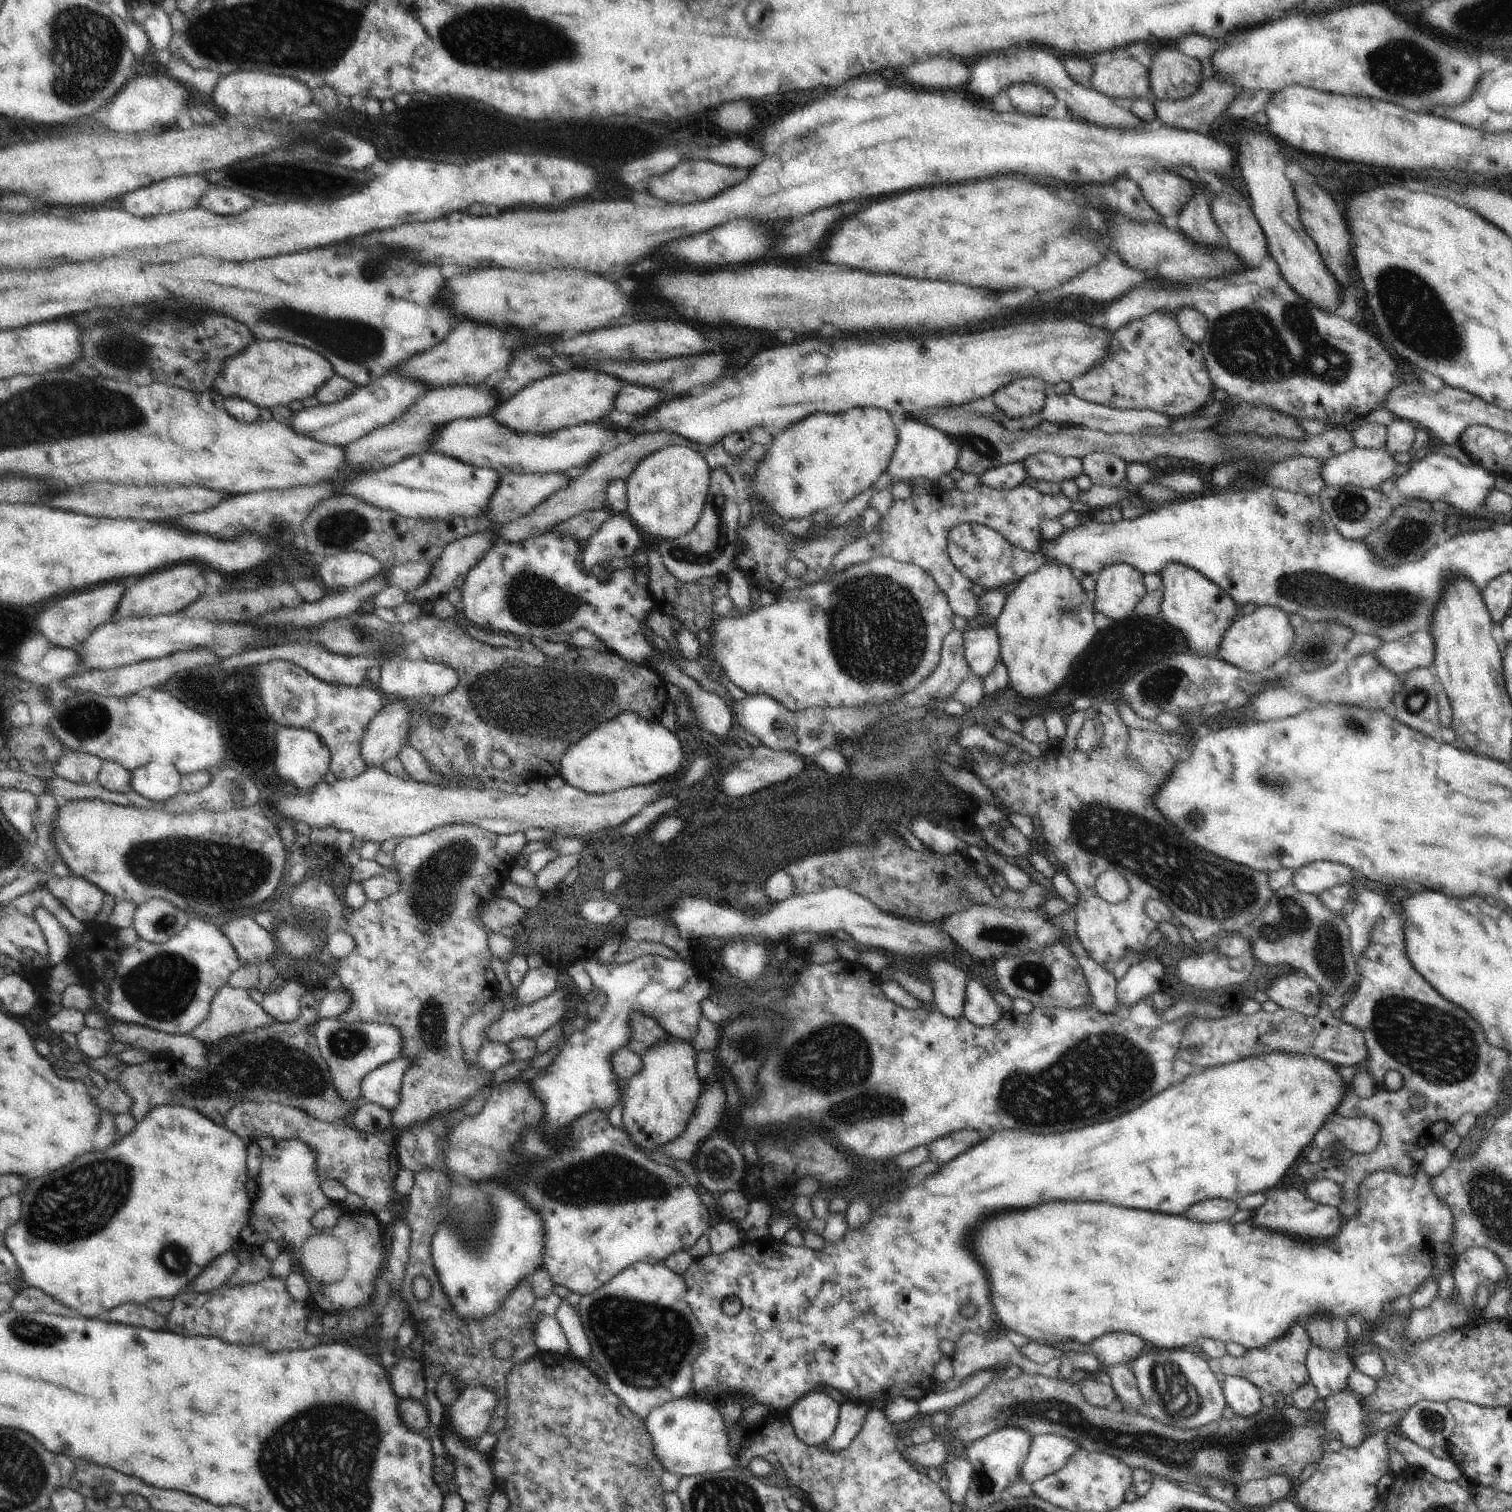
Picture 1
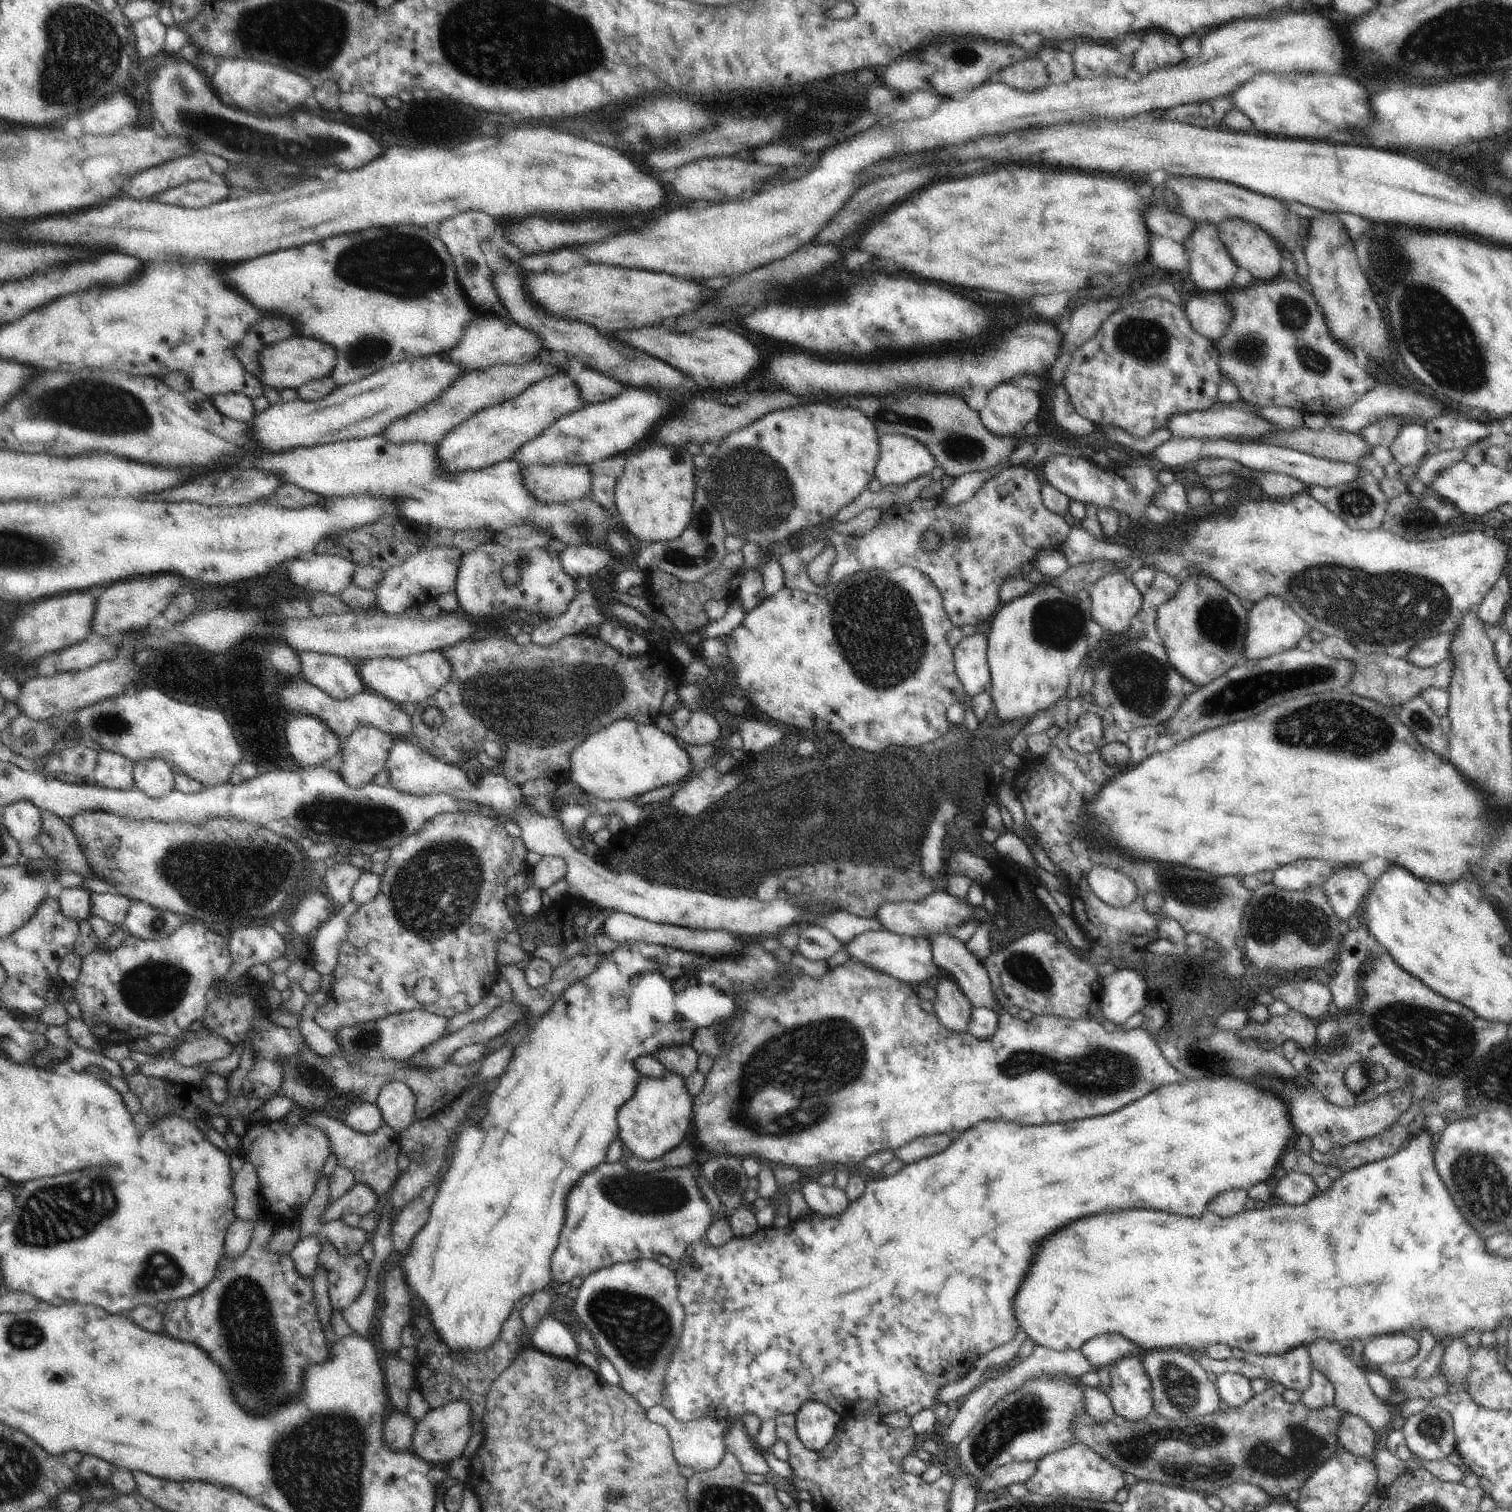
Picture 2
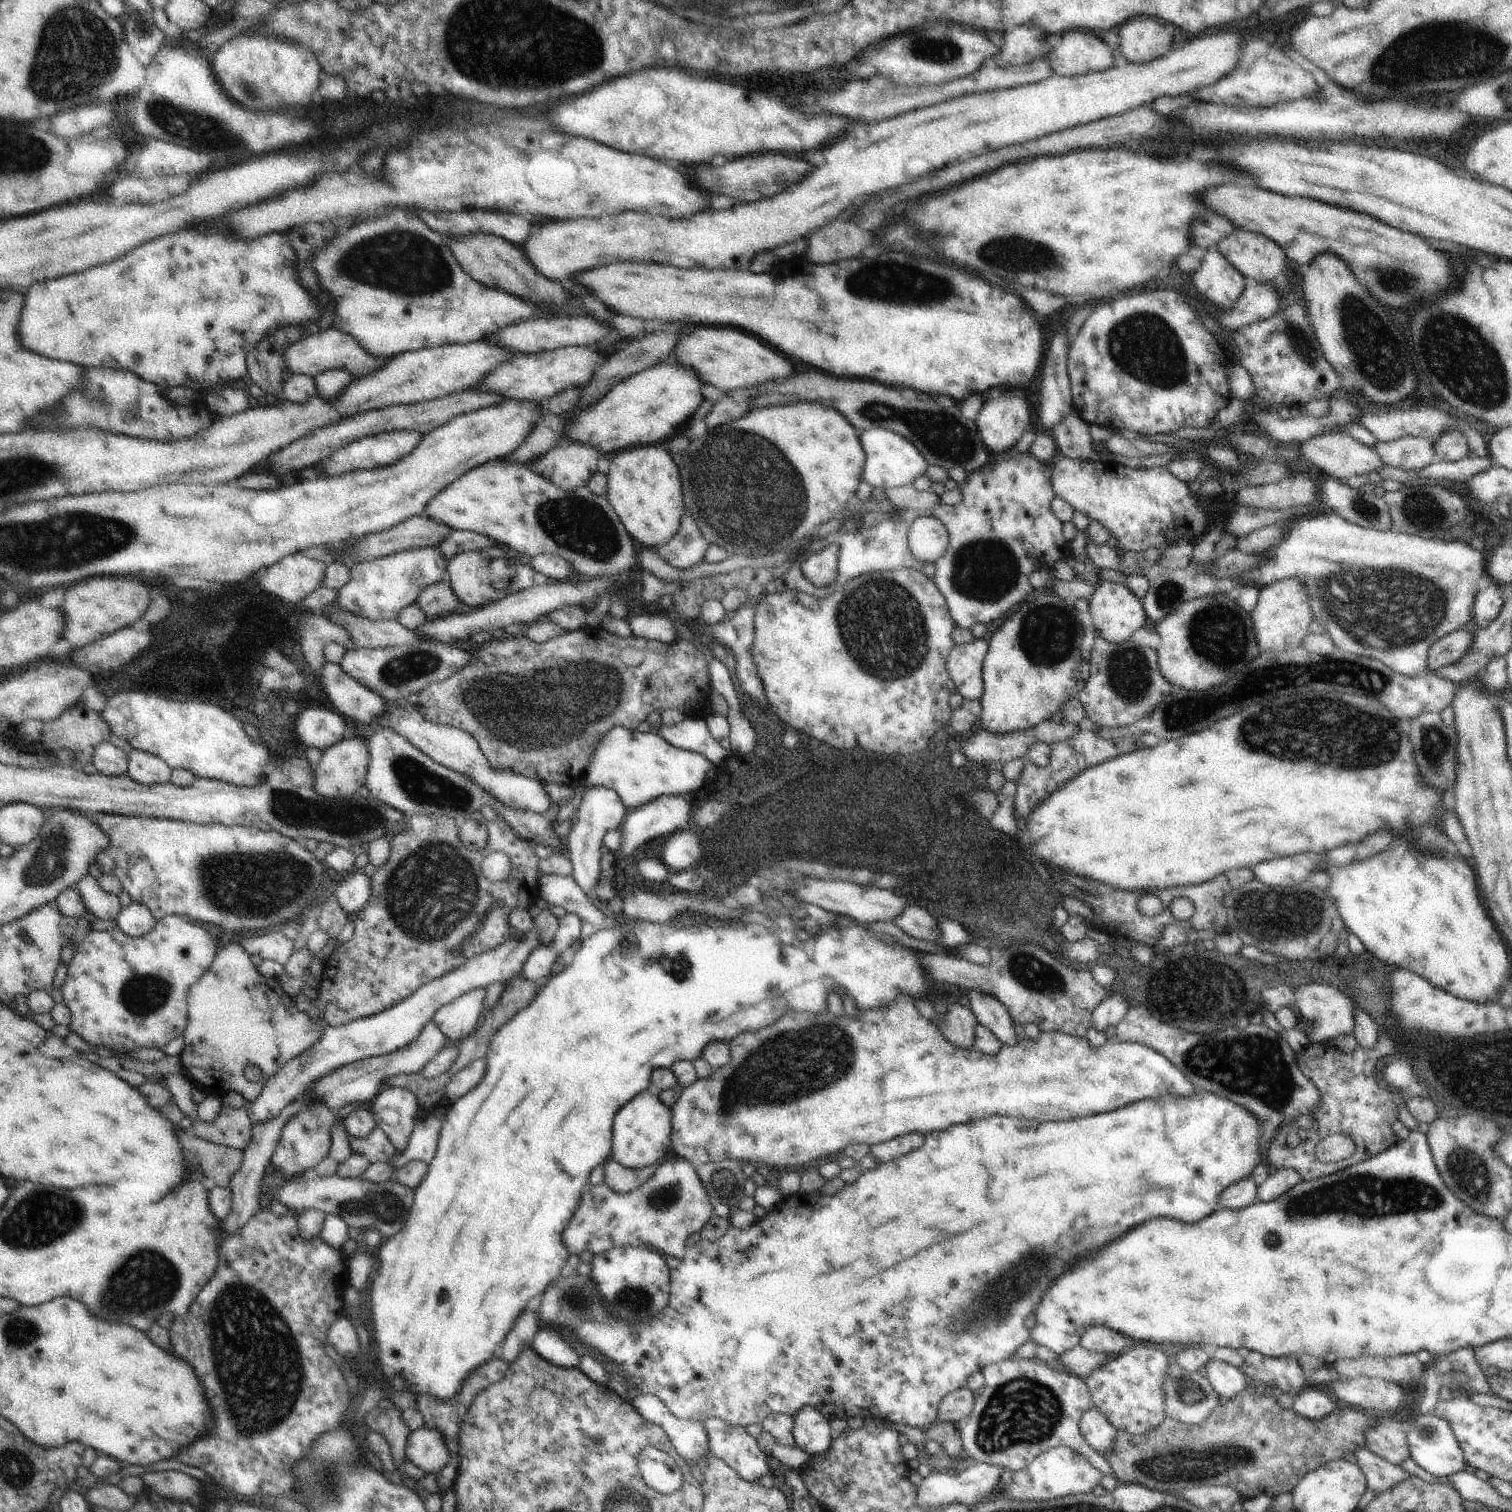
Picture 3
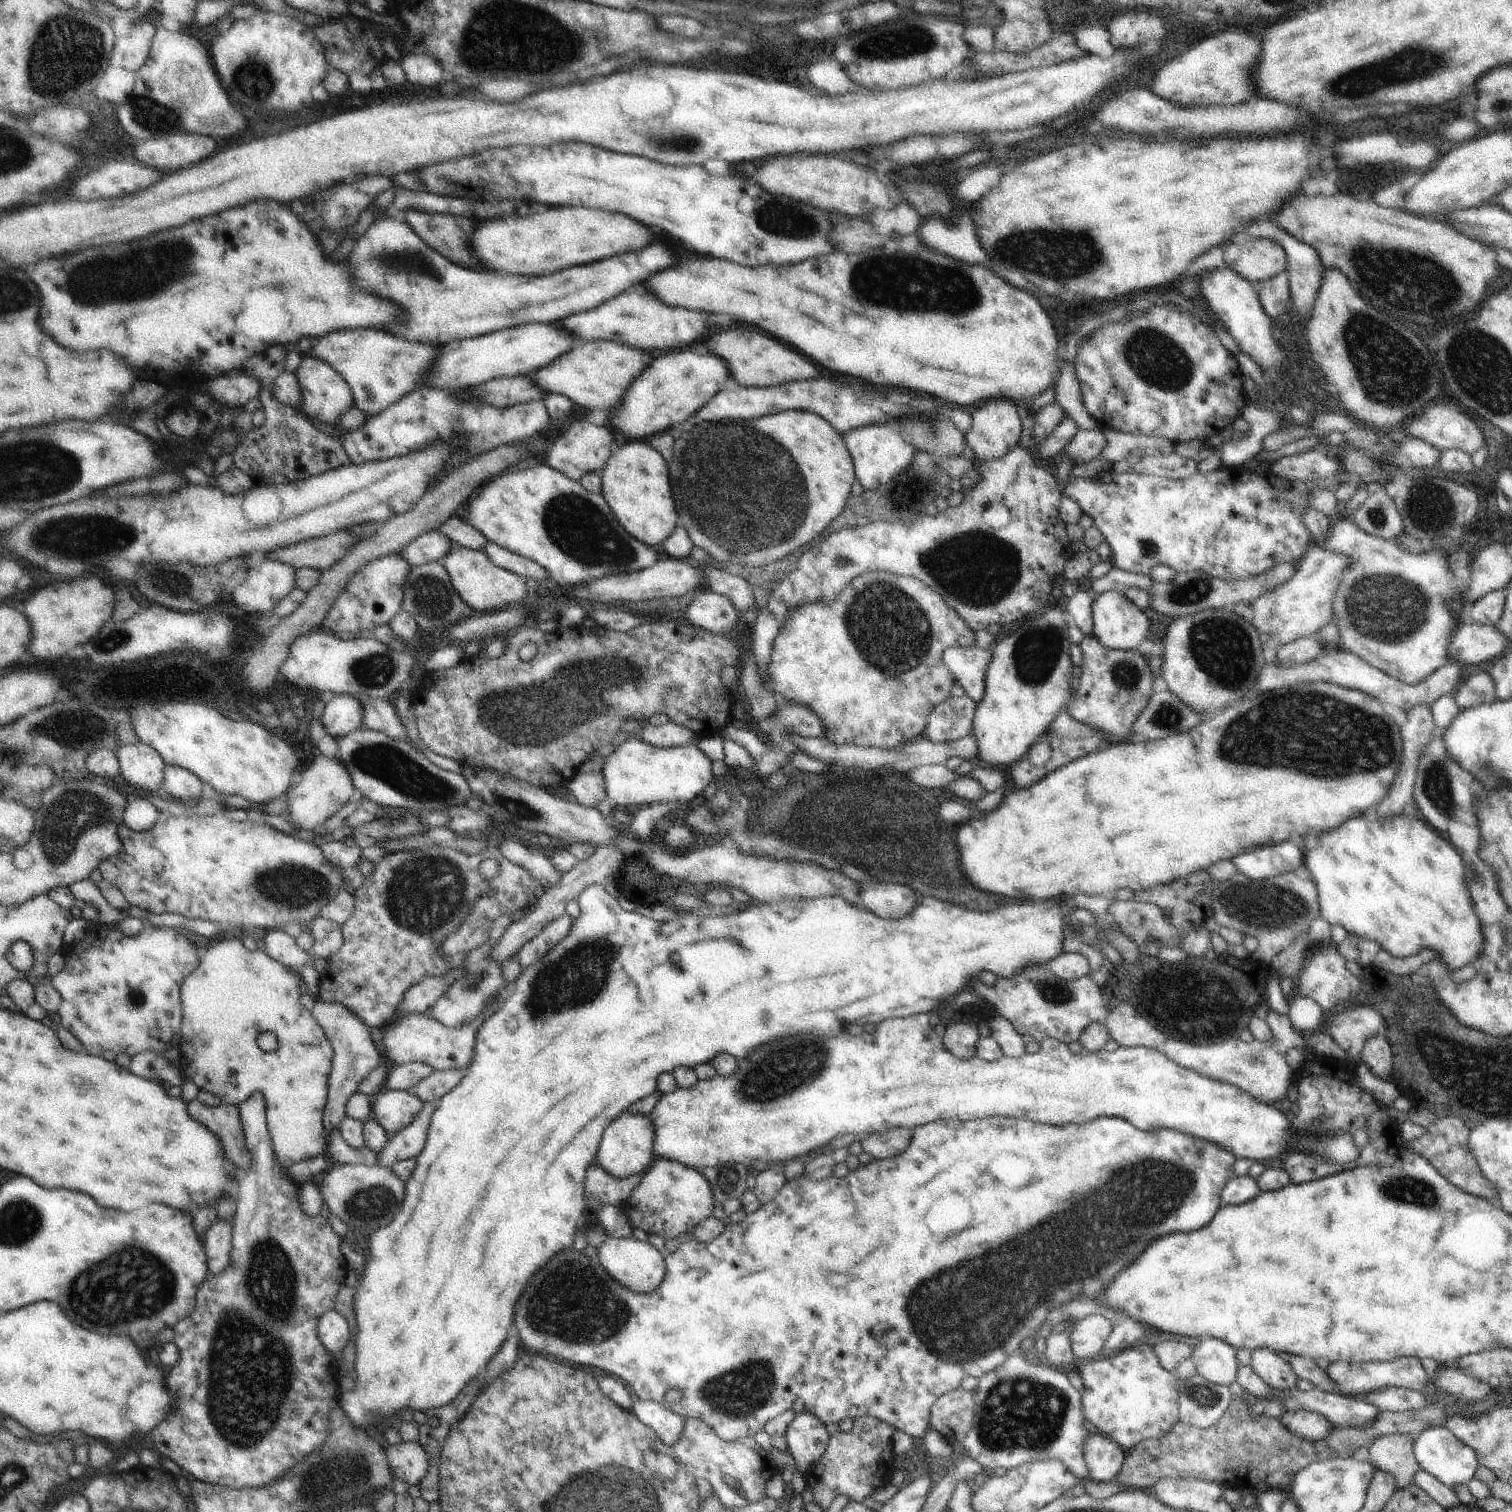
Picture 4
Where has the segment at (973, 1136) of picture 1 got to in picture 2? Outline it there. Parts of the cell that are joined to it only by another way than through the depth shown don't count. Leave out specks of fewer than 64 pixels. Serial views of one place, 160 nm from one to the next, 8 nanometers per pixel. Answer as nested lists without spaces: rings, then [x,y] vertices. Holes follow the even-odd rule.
[[[938,1134],[938,1136],[924,1136],[924,1138],[918,1138],[914,1142],[910,1142],[908,1146],[896,1150],[896,1158],[912,1164],[912,1162],[918,1162],[922,1158],[928,1158],[928,1156],[934,1156],[938,1152],[944,1152],[954,1140],[958,1138],[958,1134]]]

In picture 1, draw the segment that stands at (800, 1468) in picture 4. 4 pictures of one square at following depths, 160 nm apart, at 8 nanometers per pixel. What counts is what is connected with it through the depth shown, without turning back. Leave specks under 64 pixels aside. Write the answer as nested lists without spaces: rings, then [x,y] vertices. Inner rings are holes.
[[[808,1392],[792,1406],[785,1416],[794,1428],[795,1434],[799,1440],[802,1440],[808,1446],[824,1447],[832,1438],[840,1416],[841,1406],[828,1396],[821,1392]]]

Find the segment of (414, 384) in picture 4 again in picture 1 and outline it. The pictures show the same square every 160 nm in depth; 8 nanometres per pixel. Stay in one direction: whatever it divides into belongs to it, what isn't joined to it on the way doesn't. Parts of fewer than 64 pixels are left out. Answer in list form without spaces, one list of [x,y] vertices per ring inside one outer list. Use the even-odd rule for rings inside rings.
[[[253,340],[243,351],[228,357],[213,379],[210,389],[222,398],[236,397],[256,404],[261,410],[276,406],[287,410],[288,404],[316,394],[316,390],[334,376],[332,364],[318,352],[290,342]]]

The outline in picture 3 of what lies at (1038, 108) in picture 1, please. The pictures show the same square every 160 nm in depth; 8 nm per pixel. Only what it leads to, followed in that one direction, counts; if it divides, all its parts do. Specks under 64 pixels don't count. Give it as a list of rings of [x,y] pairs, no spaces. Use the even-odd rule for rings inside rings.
[[[1026,25],[1015,26],[1012,32],[1001,36],[1001,51],[994,56],[992,64],[1000,68],[1027,65],[1041,59],[1050,48],[1046,42],[1046,34],[1038,28]]]

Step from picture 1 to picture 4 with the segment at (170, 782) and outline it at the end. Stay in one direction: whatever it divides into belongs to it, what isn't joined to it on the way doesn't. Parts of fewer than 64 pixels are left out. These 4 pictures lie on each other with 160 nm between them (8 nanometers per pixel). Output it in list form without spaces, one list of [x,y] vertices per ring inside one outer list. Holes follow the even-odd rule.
[[[138,743],[120,746],[116,751],[120,777],[132,788],[144,792],[158,791],[164,781],[164,768],[160,754],[152,746]]]

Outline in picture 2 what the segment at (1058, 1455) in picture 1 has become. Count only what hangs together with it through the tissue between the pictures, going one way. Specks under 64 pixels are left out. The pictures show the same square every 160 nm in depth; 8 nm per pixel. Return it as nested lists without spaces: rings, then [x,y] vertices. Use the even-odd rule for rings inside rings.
[[[1041,1458],[1031,1461],[1014,1461],[1001,1466],[983,1481],[976,1481],[979,1491],[987,1492],[1006,1488],[1012,1483],[1025,1483],[1037,1473]]]

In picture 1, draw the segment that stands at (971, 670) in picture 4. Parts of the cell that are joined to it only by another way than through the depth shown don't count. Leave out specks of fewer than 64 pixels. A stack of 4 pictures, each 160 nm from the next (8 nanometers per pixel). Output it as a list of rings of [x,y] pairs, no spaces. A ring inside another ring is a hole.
[[[972,625],[963,634],[964,658],[972,674],[981,678],[988,677],[998,664],[1000,642],[994,626],[982,628]]]

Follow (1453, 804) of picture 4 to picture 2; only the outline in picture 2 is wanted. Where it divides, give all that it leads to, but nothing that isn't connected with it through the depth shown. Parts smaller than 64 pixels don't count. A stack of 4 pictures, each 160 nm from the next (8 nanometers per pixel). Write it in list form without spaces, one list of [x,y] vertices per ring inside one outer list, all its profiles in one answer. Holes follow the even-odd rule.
[[[1414,697],[1401,706],[1398,718],[1408,727],[1424,748],[1444,754],[1449,737],[1440,727],[1440,717],[1422,697]]]

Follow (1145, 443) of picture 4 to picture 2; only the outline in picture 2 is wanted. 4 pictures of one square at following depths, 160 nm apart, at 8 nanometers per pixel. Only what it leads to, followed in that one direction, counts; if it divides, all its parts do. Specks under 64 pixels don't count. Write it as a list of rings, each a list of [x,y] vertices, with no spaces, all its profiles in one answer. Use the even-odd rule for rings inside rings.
[[[1062,381],[1057,382],[1053,392],[1055,396],[1052,400],[1052,412],[1057,426],[1059,424],[1064,431],[1082,438],[1090,433],[1097,434],[1096,424],[1076,412]]]

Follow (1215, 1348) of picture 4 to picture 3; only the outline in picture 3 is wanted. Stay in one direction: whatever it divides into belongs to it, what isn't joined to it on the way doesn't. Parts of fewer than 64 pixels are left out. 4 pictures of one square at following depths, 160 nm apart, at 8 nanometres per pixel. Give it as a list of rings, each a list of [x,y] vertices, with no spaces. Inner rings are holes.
[[[1212,1358],[1205,1366],[1203,1373],[1208,1377],[1219,1396],[1233,1399],[1240,1394],[1246,1394],[1247,1376],[1234,1365]]]

